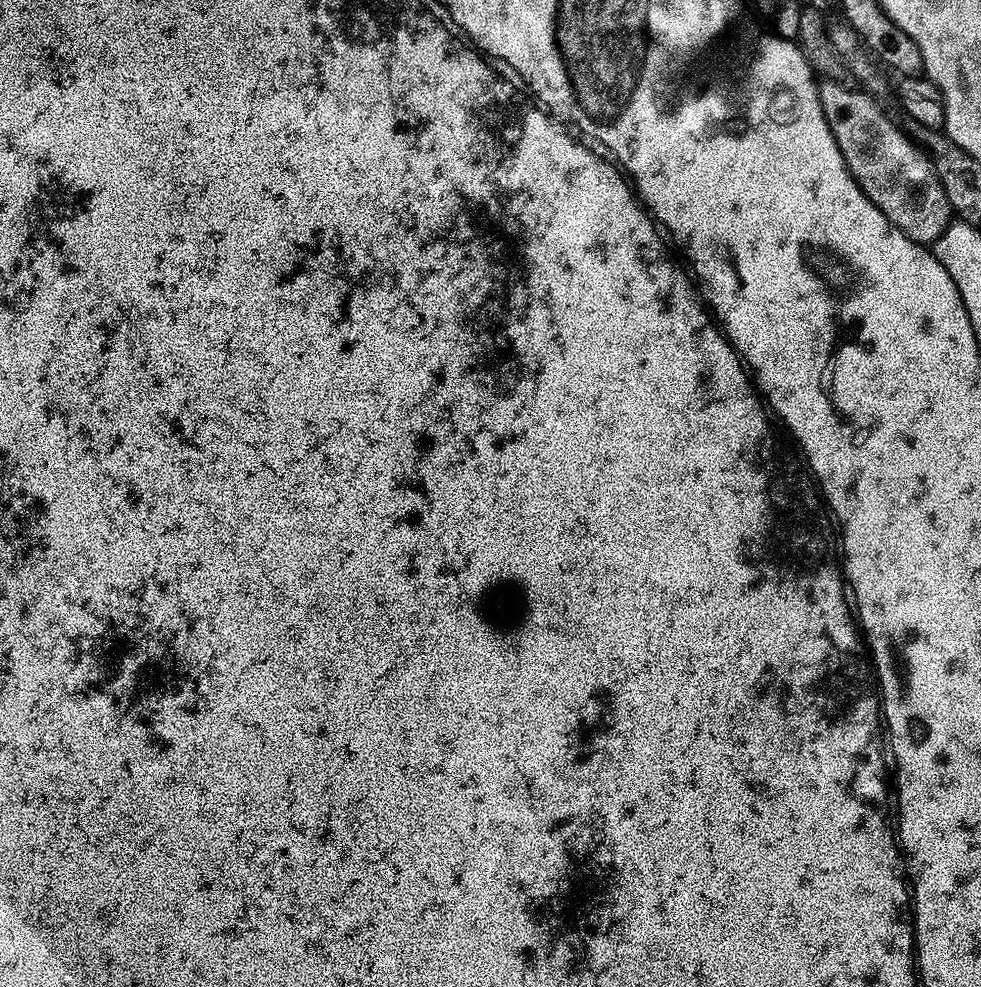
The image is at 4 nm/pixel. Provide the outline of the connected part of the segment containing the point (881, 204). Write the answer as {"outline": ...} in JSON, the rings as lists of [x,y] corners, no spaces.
{"outline":[[[824,82],[819,89],[826,122],[838,142],[838,150],[842,150],[848,173],[855,178],[866,198],[870,198],[902,234],[925,246],[935,244],[954,216],[936,167],[925,149],[884,113],[883,106],[874,97],[864,92],[851,92],[844,86],[840,82]]]}

